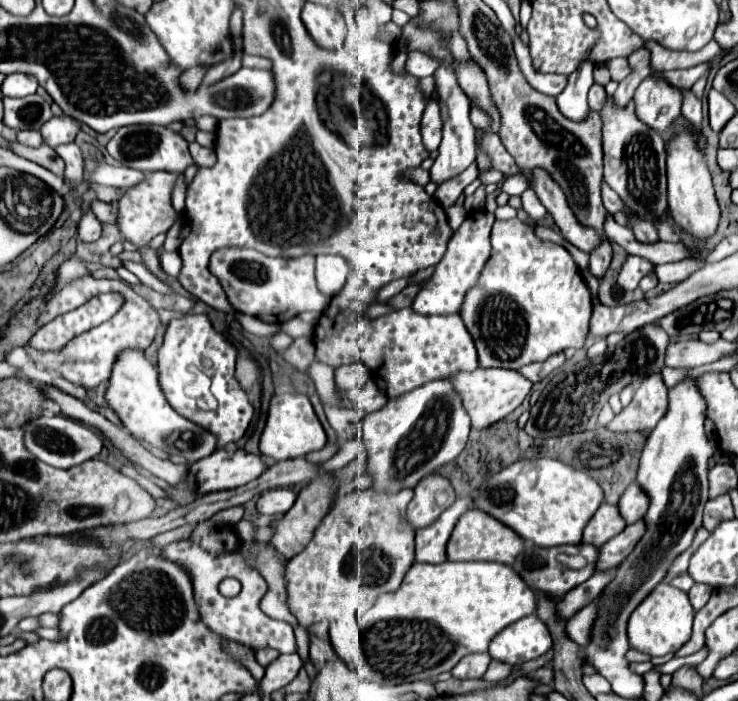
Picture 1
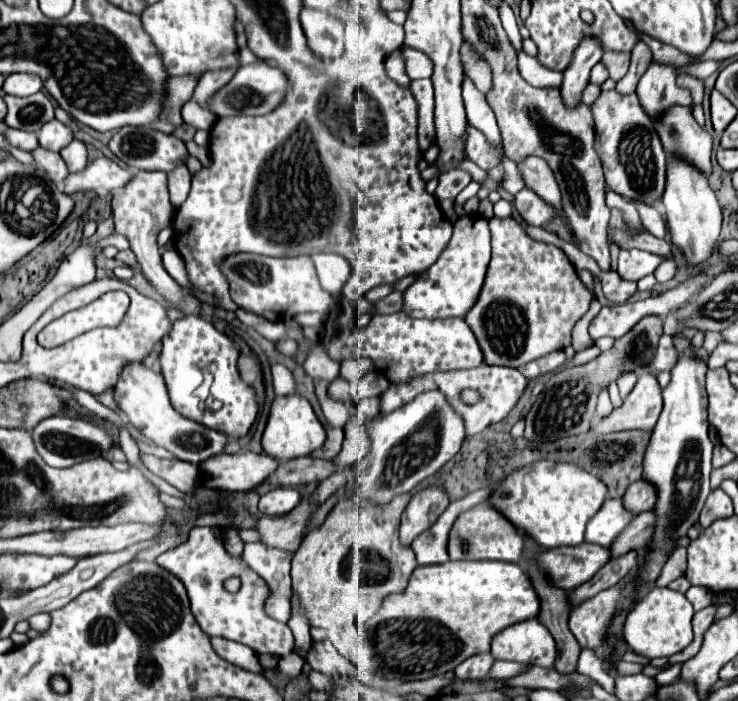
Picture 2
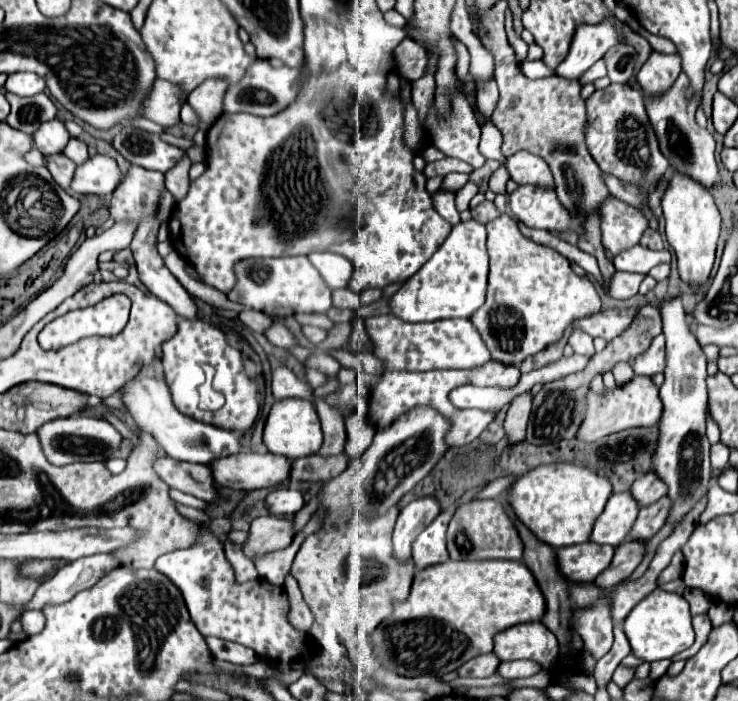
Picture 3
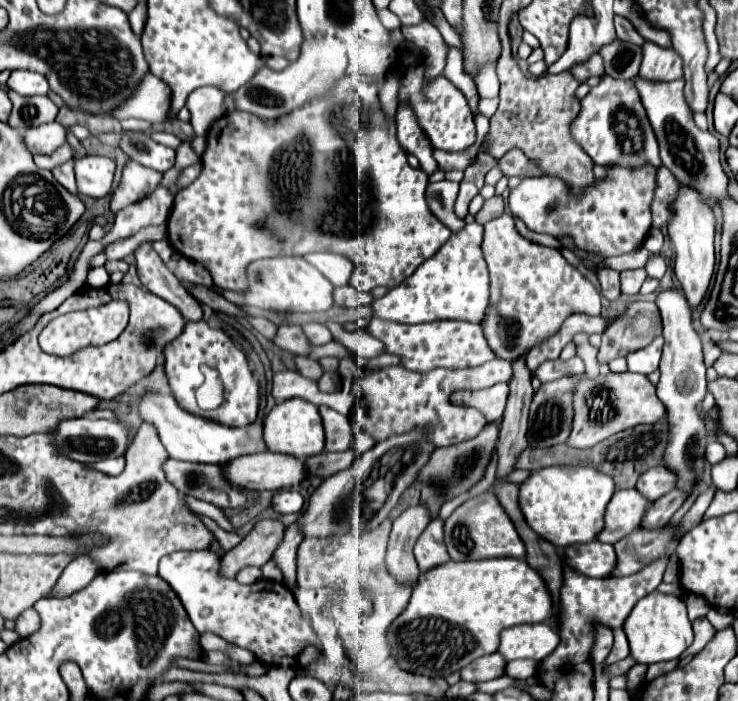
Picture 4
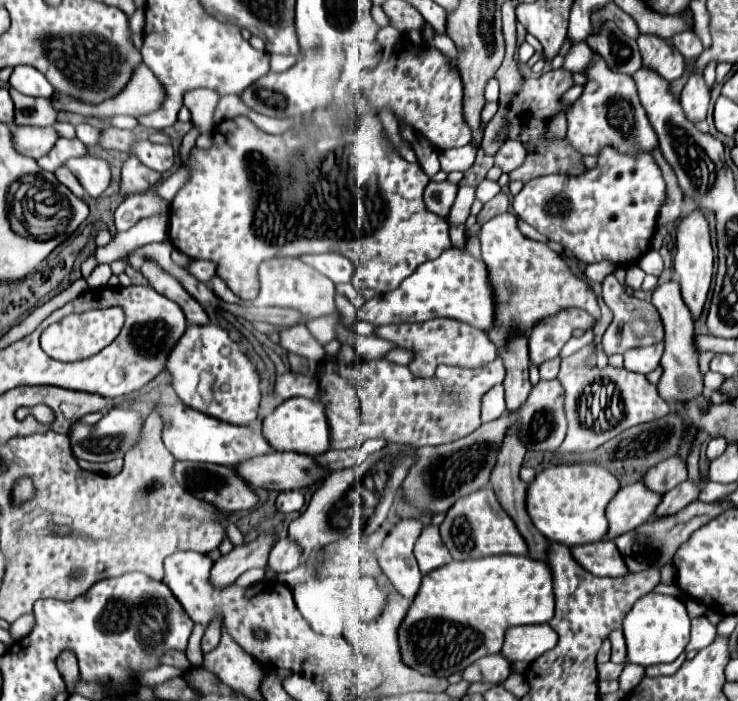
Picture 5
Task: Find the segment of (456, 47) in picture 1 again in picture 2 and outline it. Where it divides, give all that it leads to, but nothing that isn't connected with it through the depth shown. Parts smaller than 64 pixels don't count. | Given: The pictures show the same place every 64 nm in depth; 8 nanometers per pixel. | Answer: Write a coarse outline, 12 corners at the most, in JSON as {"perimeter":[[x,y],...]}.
{"perimeter":[[468,44],[460,48],[464,72],[482,94],[490,88],[490,68]]}

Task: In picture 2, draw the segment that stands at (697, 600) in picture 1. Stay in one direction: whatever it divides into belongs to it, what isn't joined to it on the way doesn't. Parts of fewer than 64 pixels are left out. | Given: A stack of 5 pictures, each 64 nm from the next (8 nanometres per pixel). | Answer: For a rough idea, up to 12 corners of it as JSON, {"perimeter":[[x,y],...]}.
{"perimeter":[[692,586],[686,598],[694,610],[712,604],[712,592],[708,588]]}

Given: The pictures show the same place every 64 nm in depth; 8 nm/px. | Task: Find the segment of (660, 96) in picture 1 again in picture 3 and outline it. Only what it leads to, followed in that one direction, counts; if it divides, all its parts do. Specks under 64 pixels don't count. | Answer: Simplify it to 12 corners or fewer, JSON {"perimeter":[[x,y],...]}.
{"perimeter":[[652,52],[636,80],[644,96],[672,88],[680,56]]}

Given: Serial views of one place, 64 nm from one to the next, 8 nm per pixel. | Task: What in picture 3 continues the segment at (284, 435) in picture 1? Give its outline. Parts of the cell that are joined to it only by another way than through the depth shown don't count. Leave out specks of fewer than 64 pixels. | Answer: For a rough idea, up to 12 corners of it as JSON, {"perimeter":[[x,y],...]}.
{"perimeter":[[310,400],[272,406],[264,444],[288,460],[316,454],[324,434]]}

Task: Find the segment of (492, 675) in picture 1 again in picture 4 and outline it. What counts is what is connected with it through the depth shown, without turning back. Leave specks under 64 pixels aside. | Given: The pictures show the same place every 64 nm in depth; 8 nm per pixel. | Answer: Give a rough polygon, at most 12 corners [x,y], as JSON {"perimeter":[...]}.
{"perimeter":[[534,660],[506,662],[510,678],[532,678],[540,664]]}

